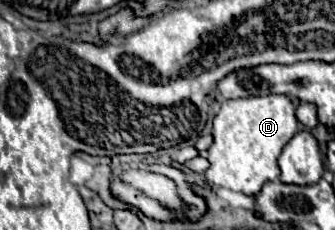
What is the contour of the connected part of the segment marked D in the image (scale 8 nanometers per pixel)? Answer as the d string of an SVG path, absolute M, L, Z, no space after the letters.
M268 94L222 102L222 110L214 118L214 142L208 148L210 168L204 174L206 182L256 196L268 180L280 178L278 156L296 132L298 120L288 96Z

